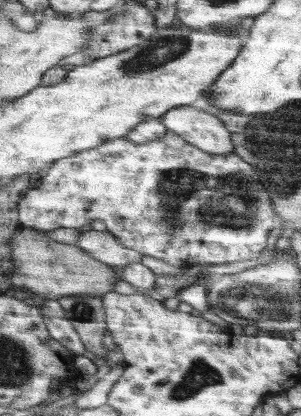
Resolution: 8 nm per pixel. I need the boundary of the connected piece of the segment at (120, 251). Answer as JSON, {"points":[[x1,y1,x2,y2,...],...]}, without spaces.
{"points":[[86,231,78,234,74,242,81,250,88,252,95,260,112,267,126,267,141,263,143,255,124,246,108,231]]}

